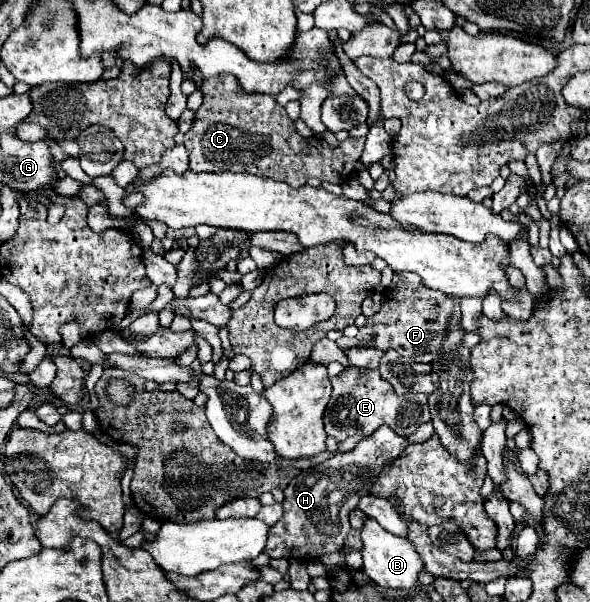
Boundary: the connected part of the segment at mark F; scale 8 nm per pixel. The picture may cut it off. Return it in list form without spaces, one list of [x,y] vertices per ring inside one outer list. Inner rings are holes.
[[[397,272],[393,278],[393,284],[383,294],[383,304],[379,314],[373,314],[367,318],[367,324],[359,330],[355,338],[339,338],[337,346],[345,352],[349,348],[359,346],[371,346],[379,350],[393,348],[401,356],[413,358],[417,362],[433,362],[437,356],[437,350],[441,348],[441,338],[447,322],[451,322],[455,298],[449,298],[447,294],[433,292],[427,286],[421,284],[421,276],[413,272]]]

